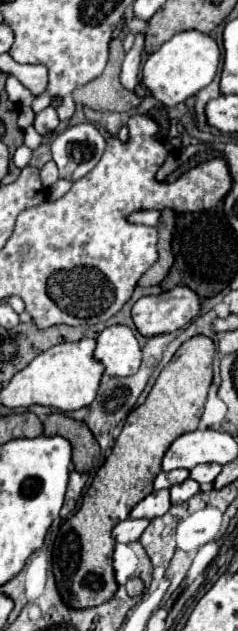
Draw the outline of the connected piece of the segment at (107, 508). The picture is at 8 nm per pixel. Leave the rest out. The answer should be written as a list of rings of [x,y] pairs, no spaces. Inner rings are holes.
[[[196,335],[180,345],[170,363],[160,371],[146,401],[128,415],[110,457],[96,473],[78,513],[66,521],[68,527],[60,527],[54,543],[54,575],[66,605],[74,609],[86,609],[106,603],[114,597],[118,587],[112,569],[116,541],[112,539],[110,531],[130,515],[132,505],[140,503],[152,493],[154,477],[162,471],[160,463],[170,443],[178,435],[198,427],[204,413],[208,387],[212,383],[212,359],[214,343],[210,337]]]

